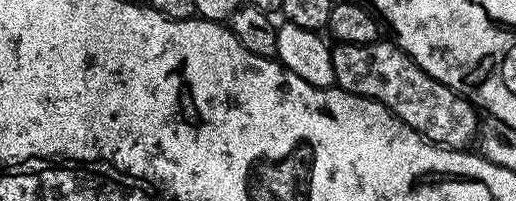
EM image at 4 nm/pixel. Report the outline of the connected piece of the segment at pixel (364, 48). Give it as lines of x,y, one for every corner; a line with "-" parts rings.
379,39
373,45
338,43
331,48
330,54
337,88
378,101
408,123
412,131
435,145
466,149
475,144
480,133
480,117
474,102
425,73
393,40

